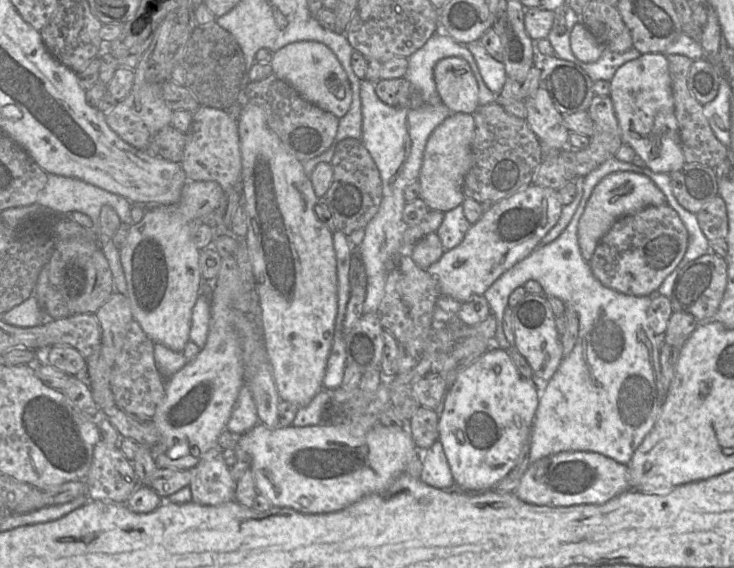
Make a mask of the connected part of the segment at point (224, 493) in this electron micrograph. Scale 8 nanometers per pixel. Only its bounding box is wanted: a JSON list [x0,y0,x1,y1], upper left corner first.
[189,444,236,506]

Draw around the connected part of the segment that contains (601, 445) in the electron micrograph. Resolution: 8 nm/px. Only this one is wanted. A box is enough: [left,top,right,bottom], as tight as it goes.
[483,157,710,465]

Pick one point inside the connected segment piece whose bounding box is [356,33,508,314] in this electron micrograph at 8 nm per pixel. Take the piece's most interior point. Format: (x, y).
(395, 137)

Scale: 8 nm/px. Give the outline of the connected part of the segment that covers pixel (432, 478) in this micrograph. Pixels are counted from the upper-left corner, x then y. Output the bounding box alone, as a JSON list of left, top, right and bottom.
[422,440,455,490]

